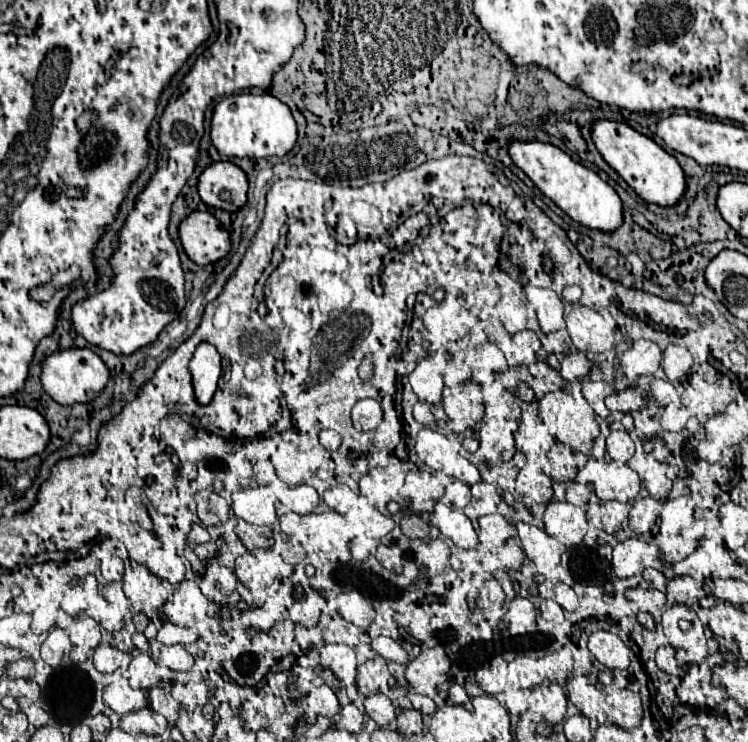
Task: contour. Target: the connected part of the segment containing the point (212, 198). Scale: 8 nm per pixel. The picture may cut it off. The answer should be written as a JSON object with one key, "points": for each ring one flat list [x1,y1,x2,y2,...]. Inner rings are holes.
{"points":[[229,160,209,164,199,176,199,196,205,204,223,210,239,210,247,200,247,176],[221,192,229,192,229,200,221,198]]}

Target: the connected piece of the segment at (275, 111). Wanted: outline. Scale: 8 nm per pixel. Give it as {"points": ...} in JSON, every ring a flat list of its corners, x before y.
{"points":[[235,94,223,98,211,118,211,140,223,156,239,158,263,158,263,156,285,156,295,140,297,126,287,104,273,94]]}

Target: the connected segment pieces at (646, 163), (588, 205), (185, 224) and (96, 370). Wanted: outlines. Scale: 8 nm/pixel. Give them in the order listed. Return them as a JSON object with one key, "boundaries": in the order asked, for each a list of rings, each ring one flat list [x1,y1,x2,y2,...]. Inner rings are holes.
{"boundaries":[[[595,120,591,124,591,138,605,158,605,162,619,172,619,176,645,200,655,202,661,206,675,206,681,194,685,192,685,174,667,150,663,150,655,140,649,136,633,130,625,122,617,120]],[[509,140,509,156,545,196,549,196,565,214,569,214,579,224,603,232,611,232,621,224,623,208,617,192,607,182,603,182,597,172,575,162,561,148,541,140]],[[195,210,181,220,179,238,185,254,201,266,223,258,231,246,229,234,221,222,211,212,201,210]],[[59,348,47,354,41,362,41,384,43,390,59,404,89,402,99,396,109,380,109,370,103,360,89,348]]]}

